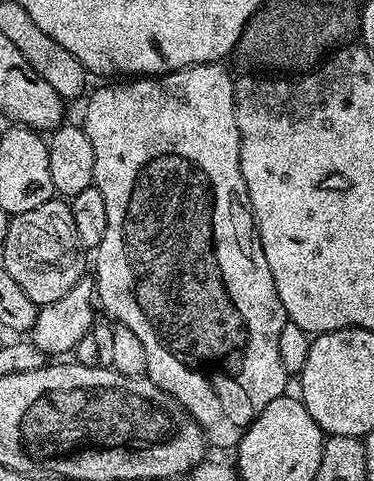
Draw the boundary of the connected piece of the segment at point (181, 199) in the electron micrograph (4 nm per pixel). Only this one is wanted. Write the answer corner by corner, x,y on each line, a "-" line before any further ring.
220,63
210,65
191,65
173,73
161,73
154,77
141,76
139,79
124,79
121,85
104,83
101,89
93,88
87,98
82,128
94,147
94,184
102,191
106,203
106,235
102,243
94,250
96,257
96,277
94,293
98,305
109,313
113,322
130,327
138,335
142,347
146,347
147,377
166,395
170,395
200,425
204,440
209,446
235,450
242,435
252,426
252,420
274,399
285,396
284,389
290,381
290,374
282,367
282,357
278,355
278,335
282,327
289,324
282,299
274,287
274,275
270,275
270,263
266,263
266,251
262,251
260,233
256,229
248,203
246,183
242,179
240,166
240,132
236,122
236,90
234,77
224,70

